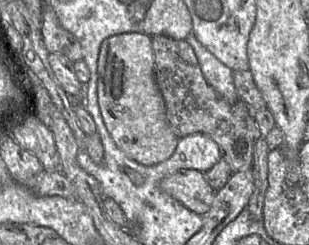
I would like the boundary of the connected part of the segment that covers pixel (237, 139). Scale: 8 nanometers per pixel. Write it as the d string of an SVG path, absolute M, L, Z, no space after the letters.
M157 35L152 38L152 49L155 61L155 79L166 104L169 124L178 138L202 133L211 137L219 146L222 159L230 166L233 174L250 169L255 139L247 125L247 117L252 117L252 109L243 101L229 103L224 100L205 80L198 59L191 45L185 40Z

